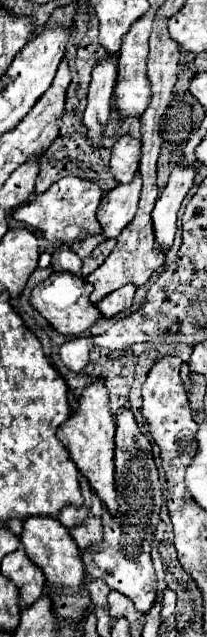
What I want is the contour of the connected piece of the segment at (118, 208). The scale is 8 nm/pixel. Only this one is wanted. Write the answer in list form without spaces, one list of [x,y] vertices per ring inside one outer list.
[[[135,172],[133,182],[117,184],[103,196],[101,206],[97,210],[97,218],[103,226],[103,238],[115,238],[133,220],[137,212],[139,192],[141,192],[141,174]]]

